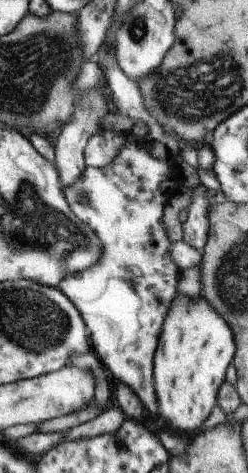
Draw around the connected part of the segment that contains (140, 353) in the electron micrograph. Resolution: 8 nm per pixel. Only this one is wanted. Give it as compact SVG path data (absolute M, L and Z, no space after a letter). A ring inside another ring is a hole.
M130 131L125 132L124 135L126 145L118 150L112 164L102 168L86 165L80 178L72 186L61 188L66 204L74 216L82 223L88 224L98 236L100 256L98 262L88 266L86 270L62 278L58 288L77 308L90 337L90 346L92 346L90 350L100 360L108 375L128 385L133 392L136 392L136 396L146 410L152 415L157 415L156 396L154 396L152 374L150 374L152 356L158 344L158 334L164 322L164 314L174 298L176 280L180 275L179 268L176 268L168 252L170 240L162 226L162 210L175 191L182 186L184 176L176 169L176 160L158 160L144 148L142 138L135 137ZM81 195L86 198L84 202L79 201Z

